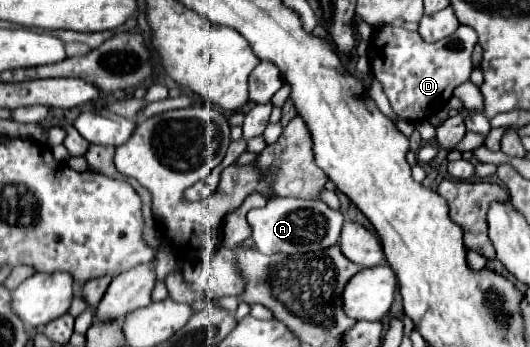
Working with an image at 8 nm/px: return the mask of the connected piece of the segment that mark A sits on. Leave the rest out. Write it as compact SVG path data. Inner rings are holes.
M273 198L265 208L249 210L247 220L253 228L253 240L261 254L297 254L297 252L317 252L331 248L339 240L343 226L343 214L331 210L321 200L303 198Z

